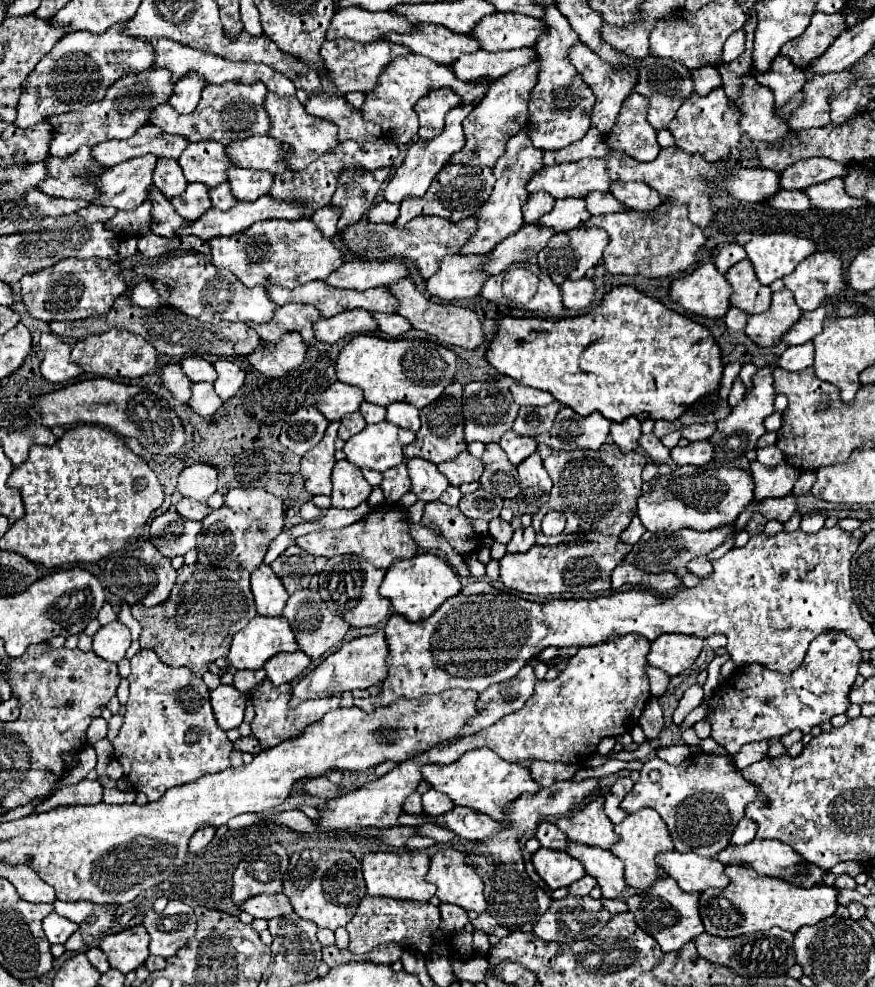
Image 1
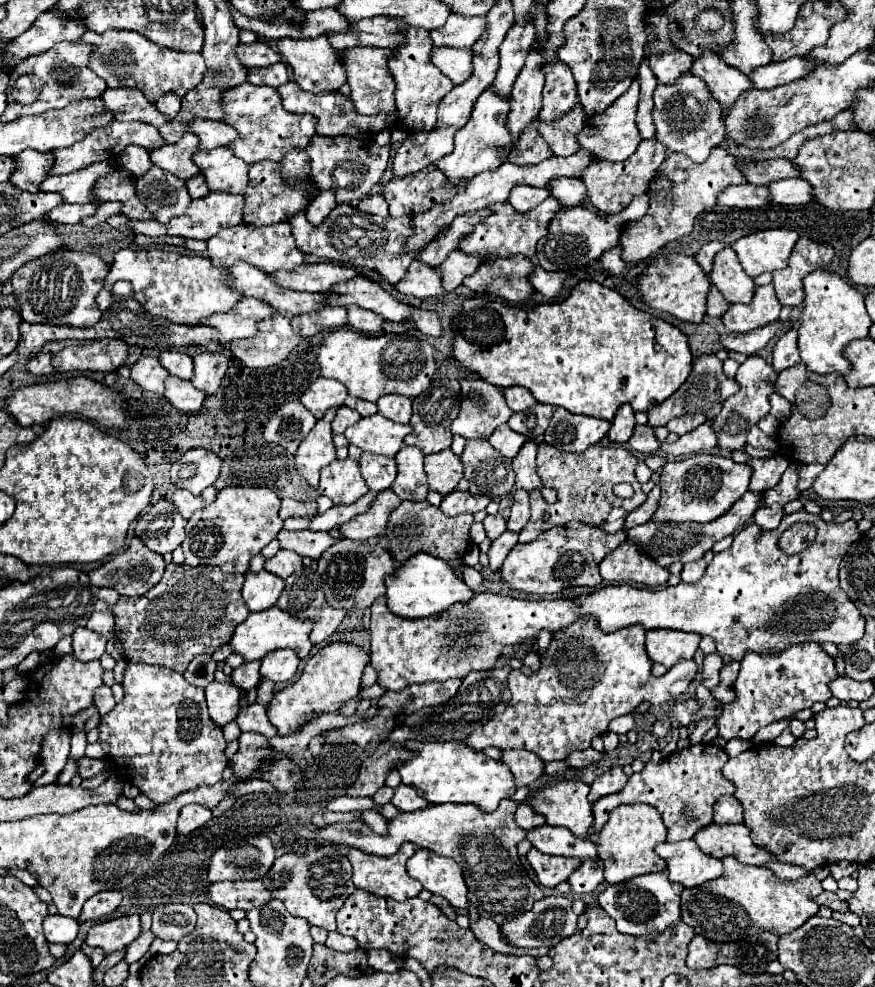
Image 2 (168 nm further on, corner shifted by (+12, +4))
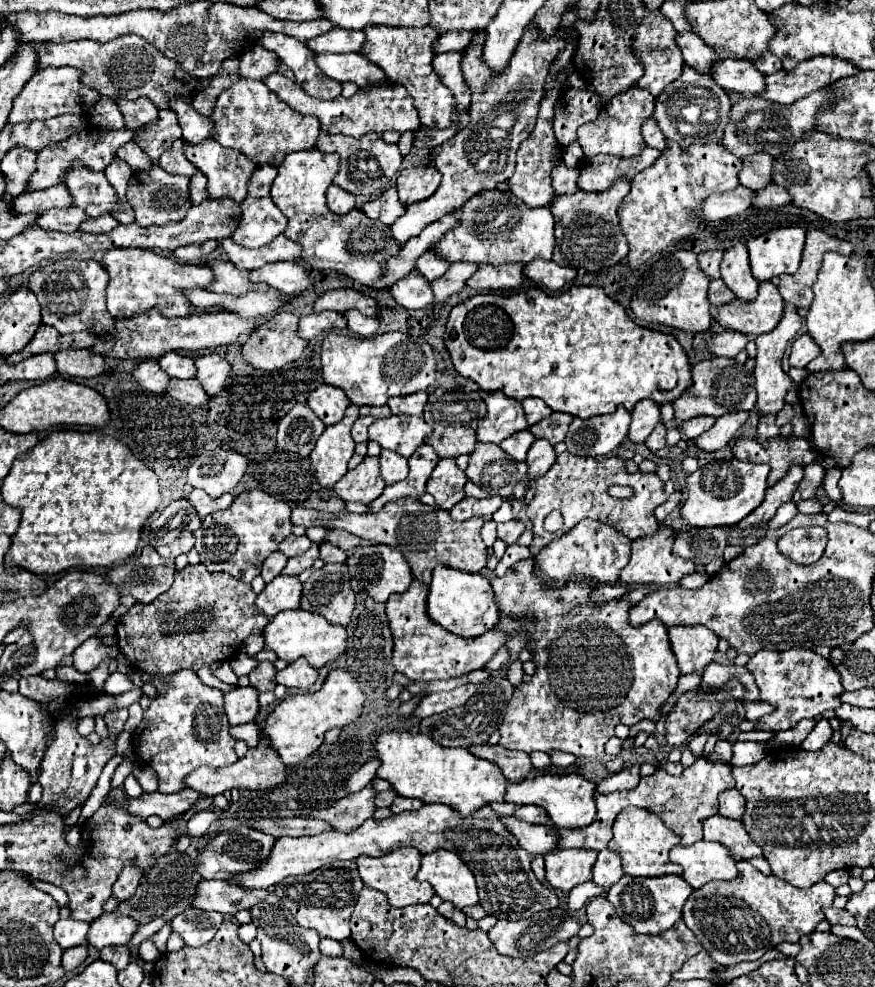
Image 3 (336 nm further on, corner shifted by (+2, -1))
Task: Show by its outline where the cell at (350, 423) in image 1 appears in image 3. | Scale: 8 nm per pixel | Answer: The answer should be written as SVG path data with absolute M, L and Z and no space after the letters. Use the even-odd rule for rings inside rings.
M372 416L366 418L358 418L352 426L352 438L354 442L368 442L368 426L374 422Z

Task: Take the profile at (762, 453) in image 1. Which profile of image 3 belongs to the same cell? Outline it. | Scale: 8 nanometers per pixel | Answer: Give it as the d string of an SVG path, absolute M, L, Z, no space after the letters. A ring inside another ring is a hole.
M776 414L760 416L760 422L758 422L758 438L760 438L760 442L772 440L778 434L780 434L780 426L776 426Z

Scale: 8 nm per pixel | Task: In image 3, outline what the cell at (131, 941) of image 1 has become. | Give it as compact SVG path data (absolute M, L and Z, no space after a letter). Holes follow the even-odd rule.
M118 912L102 914L100 918L96 918L96 922L90 922L86 942L98 950L116 944L128 944L136 928L138 922L130 916L122 916Z

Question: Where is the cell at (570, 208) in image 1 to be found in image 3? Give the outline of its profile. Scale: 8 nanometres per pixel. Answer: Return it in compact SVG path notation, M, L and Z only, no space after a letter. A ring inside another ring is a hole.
M492 190L472 196L454 214L458 226L432 244L432 252L446 262L486 262L496 266L500 262L528 264L532 258L552 260L554 218L548 208L528 208L512 192Z

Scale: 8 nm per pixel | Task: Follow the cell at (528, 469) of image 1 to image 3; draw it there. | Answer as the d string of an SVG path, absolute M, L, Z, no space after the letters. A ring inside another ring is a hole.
M540 438L530 446L528 458L526 458L528 478L530 478L530 486L528 486L528 492L525 493L524 503L526 505L530 503L534 496L534 478L546 474L554 466L554 462L556 462L556 452L554 452L554 446L548 440Z

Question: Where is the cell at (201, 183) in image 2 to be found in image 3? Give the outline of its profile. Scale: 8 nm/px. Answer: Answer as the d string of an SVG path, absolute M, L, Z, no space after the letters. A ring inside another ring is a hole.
M196 172L192 178L190 178L190 198L192 198L192 204L200 204L202 200L206 200L206 178L202 172Z

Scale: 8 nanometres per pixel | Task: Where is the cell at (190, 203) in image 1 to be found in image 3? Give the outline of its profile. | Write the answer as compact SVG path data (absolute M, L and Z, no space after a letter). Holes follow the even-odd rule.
M154 164L150 170L142 170L142 172L134 172L134 174L132 174L132 178L130 178L130 182L128 182L126 198L128 198L130 206L134 208L136 222L138 222L140 226L178 222L178 220L184 218L186 212L192 208L192 204L190 204L190 194L188 194L188 178L186 178L186 176L168 174L166 170L162 170L162 168L156 166L156 164Z

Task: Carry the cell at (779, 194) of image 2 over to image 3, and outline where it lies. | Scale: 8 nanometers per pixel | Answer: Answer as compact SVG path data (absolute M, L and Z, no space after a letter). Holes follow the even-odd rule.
M770 184L764 190L756 190L752 196L752 206L756 206L756 208L776 208L776 206L784 206L788 202L790 202L788 192L778 184Z

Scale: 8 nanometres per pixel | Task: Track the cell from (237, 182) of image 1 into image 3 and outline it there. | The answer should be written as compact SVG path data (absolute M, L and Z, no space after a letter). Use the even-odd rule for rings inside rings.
M210 138L200 144L184 142L184 156L208 178L208 186L206 186L208 198L230 198L234 202L244 200L246 182L252 176L252 172L256 170L256 164L248 162L248 158L244 158L244 154L240 154L238 150L232 150L232 148L224 148Z

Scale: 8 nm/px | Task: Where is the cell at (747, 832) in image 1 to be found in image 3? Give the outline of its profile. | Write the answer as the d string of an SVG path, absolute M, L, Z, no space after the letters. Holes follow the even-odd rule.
M732 788L732 790L726 790L724 794L720 794L718 798L720 802L720 814L726 816L726 818L734 818L734 820L740 820L742 814L744 814L744 796Z

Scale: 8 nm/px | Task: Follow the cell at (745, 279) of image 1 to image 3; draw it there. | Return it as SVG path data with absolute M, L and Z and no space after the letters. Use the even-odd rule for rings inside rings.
M734 246L732 250L726 250L720 262L720 272L722 280L736 294L736 298L742 298L746 302L756 298L758 280L750 272L746 246Z

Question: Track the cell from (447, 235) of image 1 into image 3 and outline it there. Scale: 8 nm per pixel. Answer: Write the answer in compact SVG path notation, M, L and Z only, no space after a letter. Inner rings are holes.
M316 148L288 154L288 158L284 158L284 162L278 166L278 176L272 184L270 196L280 212L288 218L284 236L302 246L302 260L306 260L312 268L340 272L354 282L370 284L382 276L386 258L398 254L400 246L394 242L388 226L368 220L358 208L344 216L330 212L326 206L326 190L338 172L338 162L338 154L322 154Z

